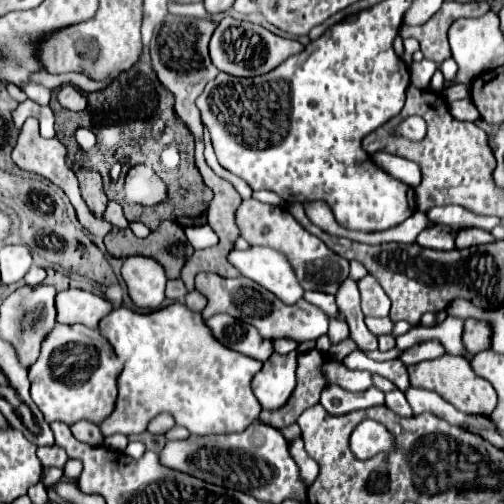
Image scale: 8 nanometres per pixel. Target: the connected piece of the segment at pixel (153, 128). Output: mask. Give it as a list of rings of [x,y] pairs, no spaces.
[[[144,51],[140,63],[132,67],[130,71],[122,73],[118,79],[114,79],[106,89],[88,93],[88,123],[84,123],[88,129],[92,129],[98,137],[96,147],[90,153],[84,153],[76,139],[74,139],[74,113],[64,109],[56,99],[56,89],[50,99],[50,107],[56,115],[56,137],[68,147],[68,159],[74,167],[94,169],[102,175],[106,183],[106,191],[114,195],[114,185],[110,183],[110,167],[120,161],[122,157],[128,157],[128,167],[136,163],[152,163],[154,171],[164,179],[168,185],[168,199],[152,205],[152,207],[130,207],[126,203],[126,219],[128,221],[140,221],[148,225],[150,229],[156,229],[160,221],[172,219],[182,227],[190,225],[204,225],[206,223],[206,211],[212,201],[212,189],[208,189],[194,165],[194,137],[188,131],[188,127],[176,117],[174,111],[174,97],[168,89],[162,87],[156,73],[150,67],[150,55]]]

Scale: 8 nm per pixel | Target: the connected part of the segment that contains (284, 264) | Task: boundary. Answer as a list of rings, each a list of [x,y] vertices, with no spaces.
[[[250,247],[246,251],[234,249],[228,261],[240,269],[240,273],[264,289],[272,291],[286,305],[294,305],[304,297],[304,287],[296,281],[292,263],[284,253],[268,247]]]

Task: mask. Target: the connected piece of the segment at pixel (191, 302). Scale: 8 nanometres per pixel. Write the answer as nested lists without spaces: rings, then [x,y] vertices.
[[[190,291],[188,295],[186,295],[186,305],[188,305],[188,309],[192,309],[192,311],[196,311],[196,313],[202,313],[204,311],[204,307],[206,307],[206,297],[202,295],[202,293],[198,293],[198,291]]]

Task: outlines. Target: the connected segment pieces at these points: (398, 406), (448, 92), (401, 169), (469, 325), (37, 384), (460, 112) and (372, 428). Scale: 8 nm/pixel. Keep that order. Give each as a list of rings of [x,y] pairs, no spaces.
[[[398,389],[392,391],[392,393],[386,393],[386,407],[390,407],[400,417],[412,417],[414,415],[412,407],[408,405],[408,401],[404,397],[404,393],[398,391]]]
[[[456,83],[456,85],[450,85],[444,89],[444,97],[448,103],[456,101],[456,99],[464,99],[470,95],[470,87],[468,85],[462,85],[462,83]]]
[[[374,153],[372,161],[384,169],[386,173],[390,173],[392,177],[396,177],[398,181],[416,187],[422,181],[422,173],[420,173],[420,165],[416,165],[414,161],[408,161],[404,157],[392,155],[392,153]]]
[[[466,321],[464,323],[464,345],[472,353],[480,353],[490,345],[490,329],[482,321]]]
[[[56,323],[52,333],[48,333],[42,341],[40,357],[30,367],[30,393],[48,423],[62,421],[72,425],[80,419],[100,423],[114,409],[116,379],[120,371],[122,361],[114,355],[112,345],[100,335],[98,329]]]
[[[450,105],[450,113],[456,119],[464,119],[464,121],[476,121],[480,117],[474,105]]]
[[[362,421],[350,435],[350,449],[358,459],[370,459],[374,455],[390,455],[396,451],[396,437],[378,421]]]

